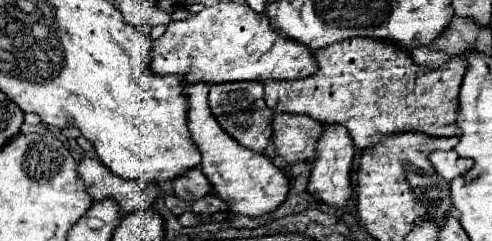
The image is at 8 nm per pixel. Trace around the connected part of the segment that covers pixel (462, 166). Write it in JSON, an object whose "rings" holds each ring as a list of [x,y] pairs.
{"rings":[[[435,151],[435,153],[431,153],[429,161],[435,167],[435,171],[447,181],[463,175],[473,165],[471,159],[459,157],[455,151]]]}

